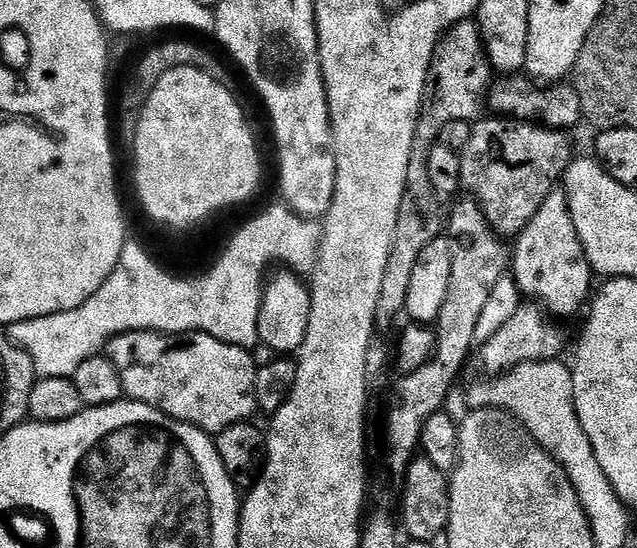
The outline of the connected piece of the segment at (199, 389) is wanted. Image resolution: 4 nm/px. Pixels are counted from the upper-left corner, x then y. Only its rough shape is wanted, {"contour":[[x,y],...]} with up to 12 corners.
{"contour":[[125,331],[123,394],[208,433],[256,414],[252,352]]}

